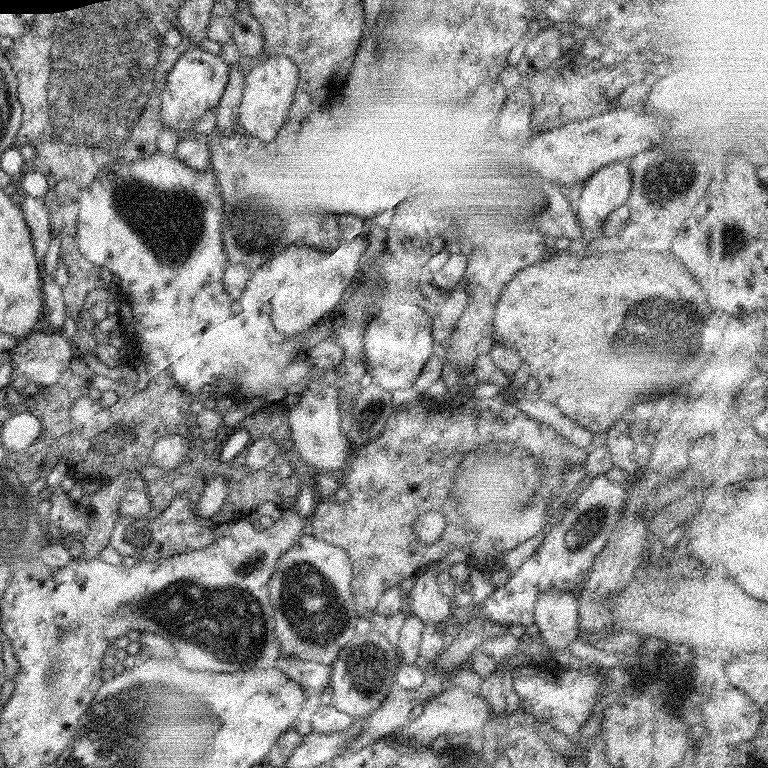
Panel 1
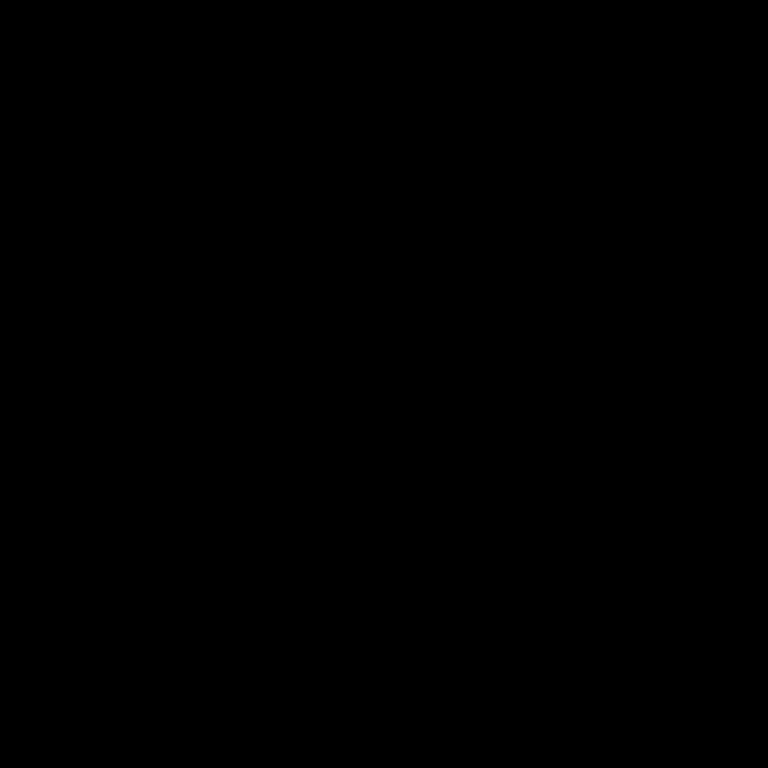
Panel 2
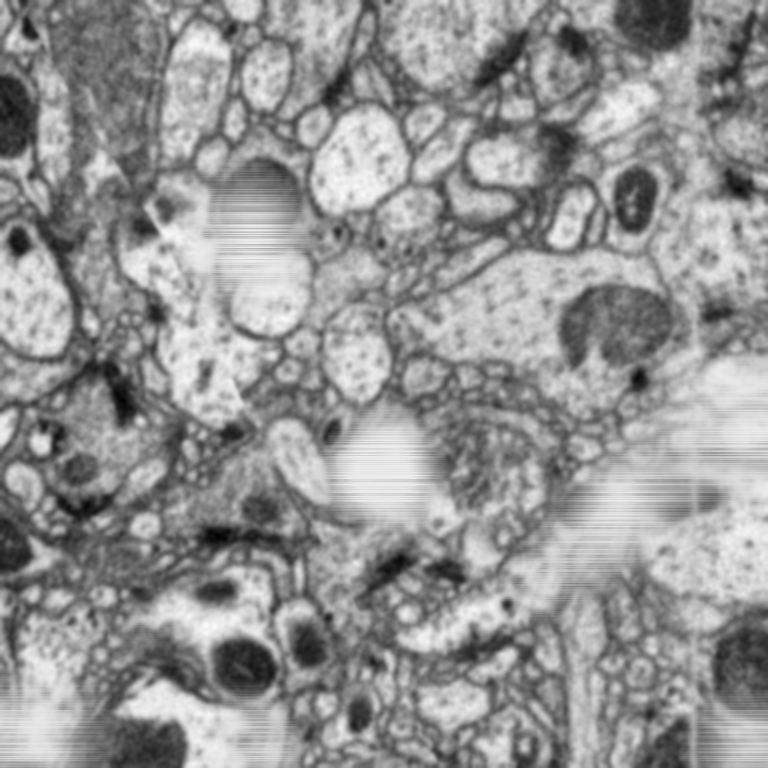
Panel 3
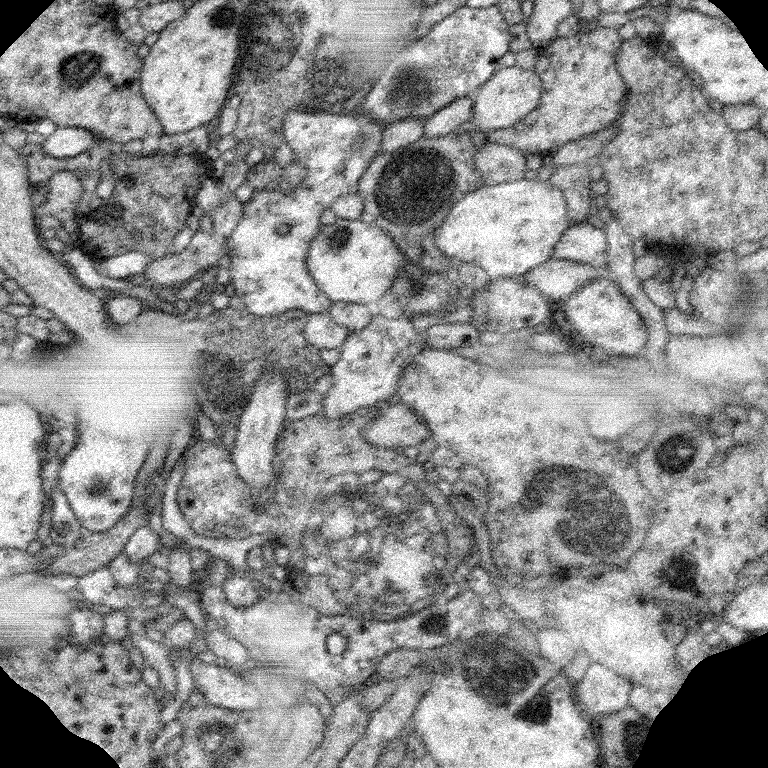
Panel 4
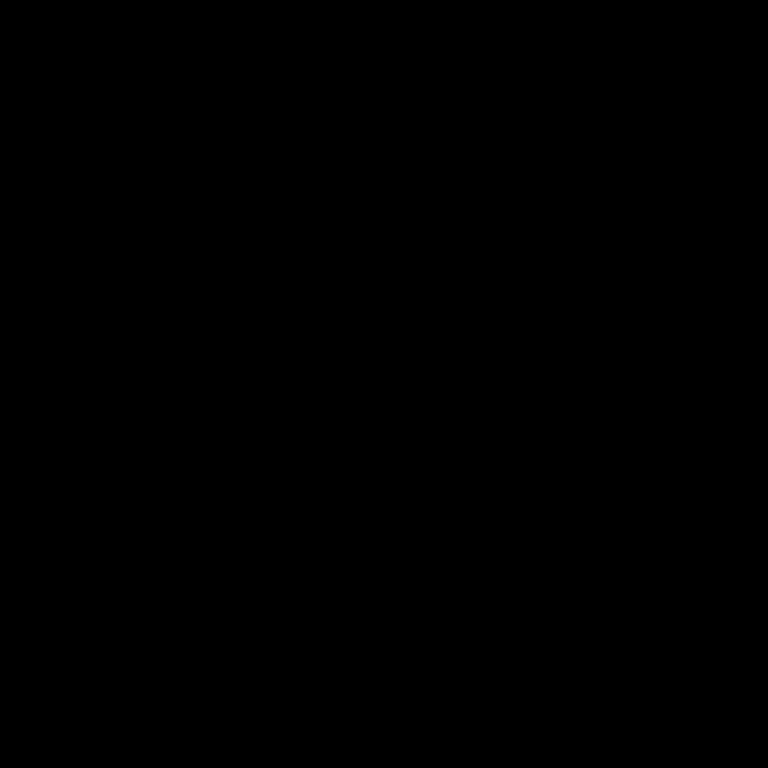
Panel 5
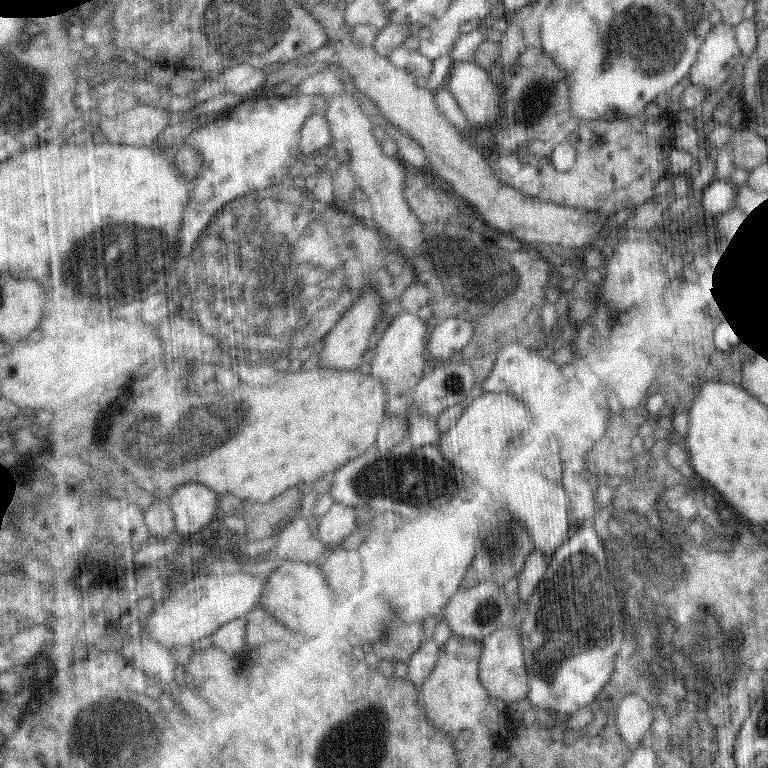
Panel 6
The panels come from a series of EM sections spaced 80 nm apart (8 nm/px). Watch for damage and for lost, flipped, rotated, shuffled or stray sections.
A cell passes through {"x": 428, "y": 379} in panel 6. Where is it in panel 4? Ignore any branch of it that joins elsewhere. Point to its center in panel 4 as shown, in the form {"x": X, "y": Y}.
{"x": 321, "y": 332}

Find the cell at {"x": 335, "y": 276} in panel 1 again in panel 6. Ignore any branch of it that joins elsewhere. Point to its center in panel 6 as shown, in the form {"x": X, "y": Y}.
{"x": 496, "y": 441}

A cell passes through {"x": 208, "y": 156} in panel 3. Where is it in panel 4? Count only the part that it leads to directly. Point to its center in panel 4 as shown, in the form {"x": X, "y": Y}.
{"x": 398, "y": 136}

